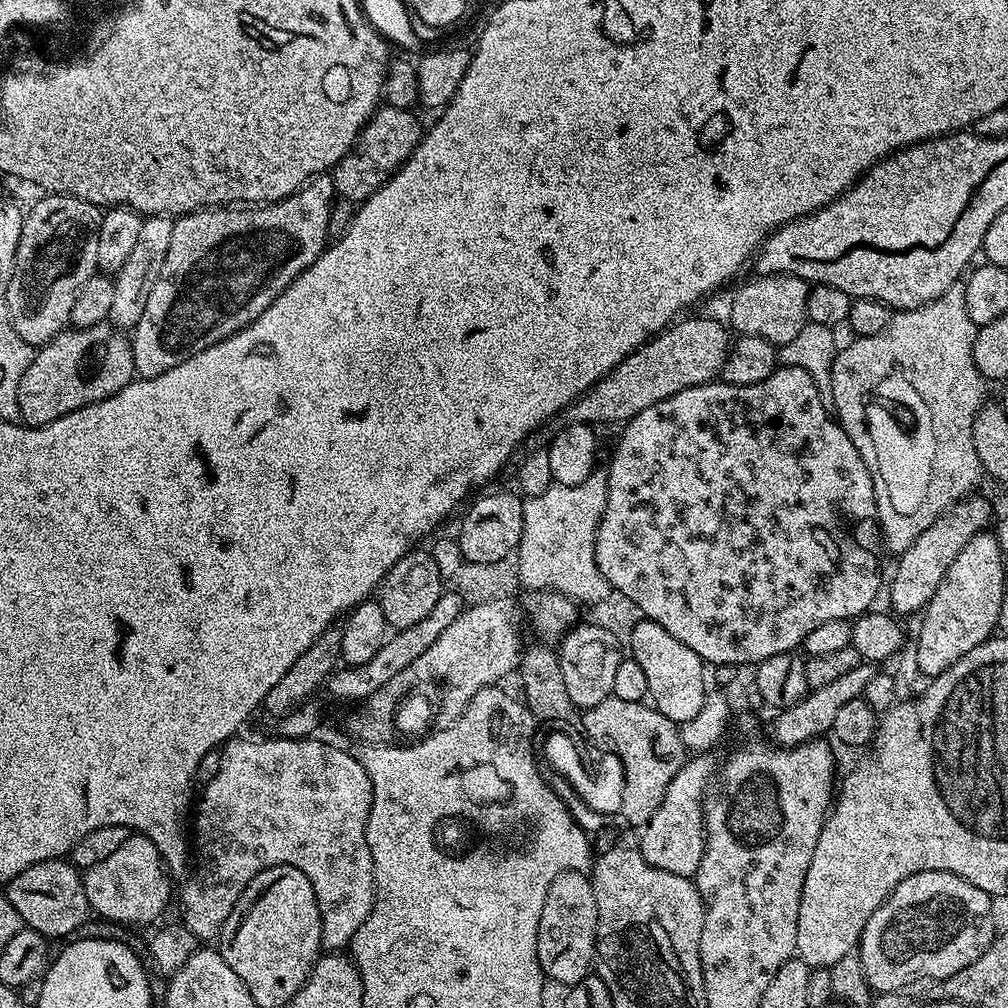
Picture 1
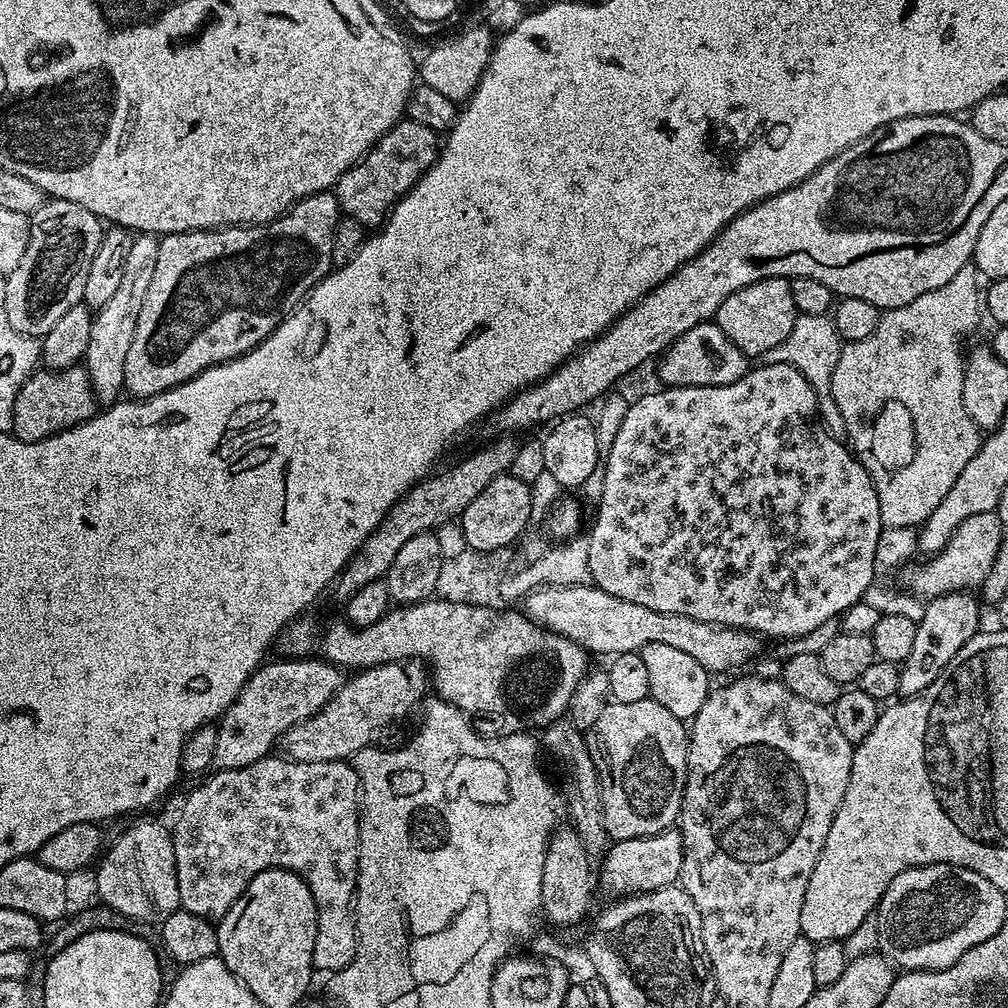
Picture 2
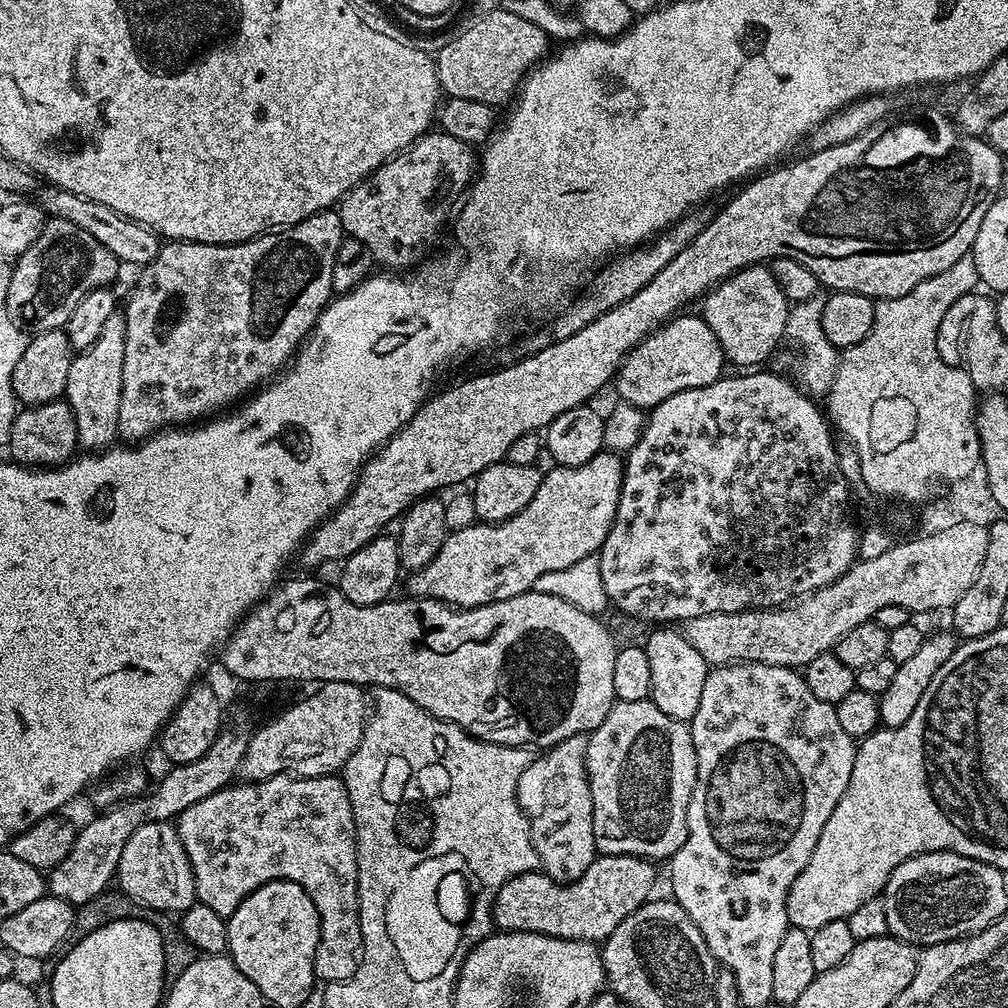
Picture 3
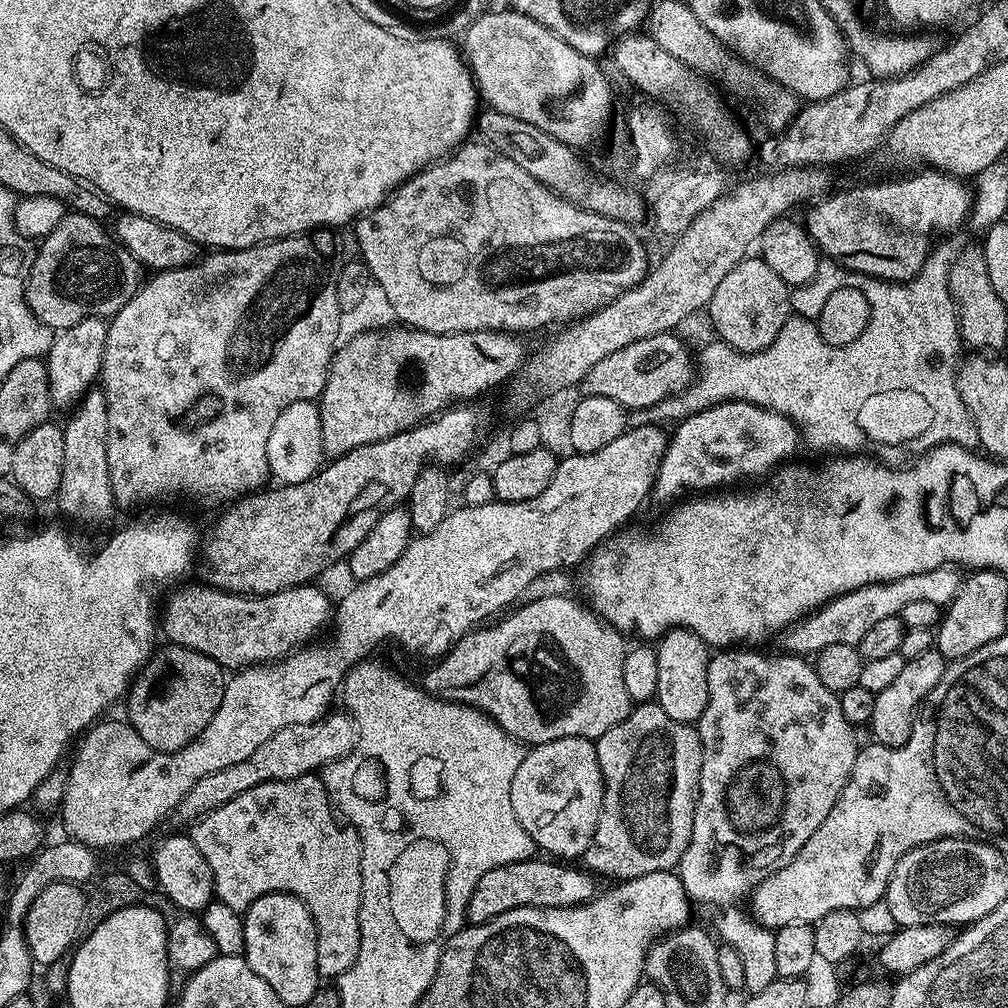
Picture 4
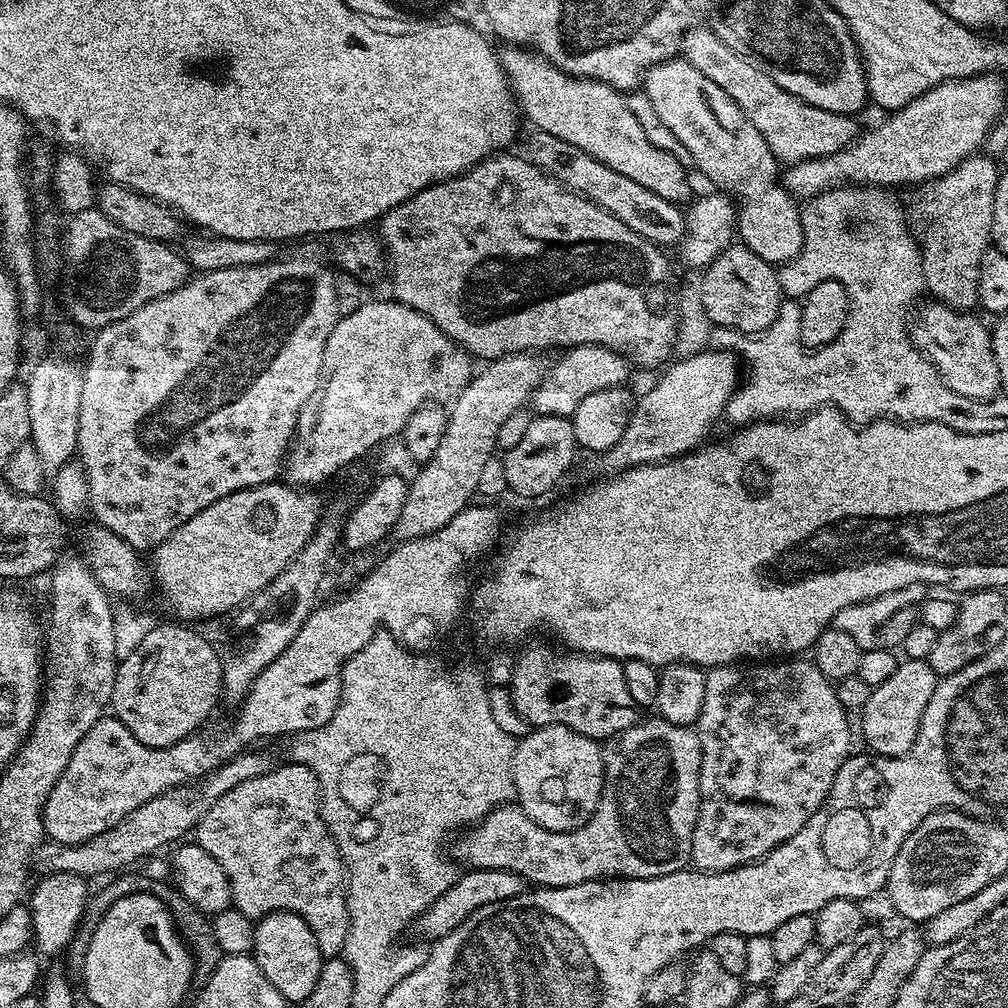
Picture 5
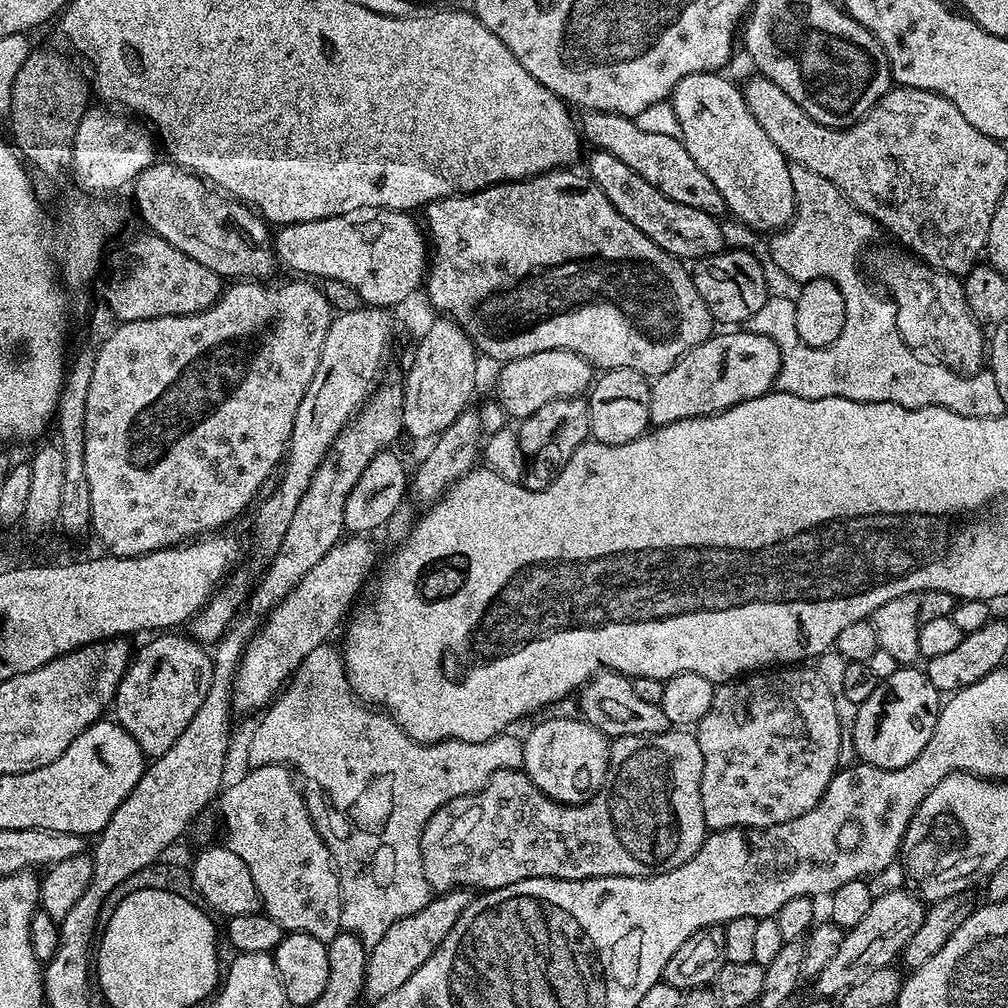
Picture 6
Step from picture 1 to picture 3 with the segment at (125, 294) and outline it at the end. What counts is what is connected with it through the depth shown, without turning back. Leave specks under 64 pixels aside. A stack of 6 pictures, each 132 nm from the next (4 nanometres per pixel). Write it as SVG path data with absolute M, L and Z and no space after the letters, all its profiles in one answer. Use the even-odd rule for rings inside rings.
M123 311L110 314L102 334L89 348L72 357L64 396L74 410L78 426L78 445L84 450L111 448L118 440L118 410L122 406L122 362L126 358L126 318Z

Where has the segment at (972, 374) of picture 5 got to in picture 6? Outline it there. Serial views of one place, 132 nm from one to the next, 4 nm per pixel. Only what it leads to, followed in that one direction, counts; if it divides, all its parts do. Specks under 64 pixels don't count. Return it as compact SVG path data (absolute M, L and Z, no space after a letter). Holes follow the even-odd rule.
M899 251L878 253L872 260L872 268L876 271L875 279L896 303L898 330L904 341L917 353L955 372L981 371L986 364L986 332L966 302L961 277L931 268L907 251Z

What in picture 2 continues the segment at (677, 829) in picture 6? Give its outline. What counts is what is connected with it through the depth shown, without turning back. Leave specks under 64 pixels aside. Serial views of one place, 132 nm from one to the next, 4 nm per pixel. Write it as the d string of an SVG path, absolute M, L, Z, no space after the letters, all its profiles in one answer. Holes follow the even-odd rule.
M651 698L642 702L610 702L594 722L591 732L587 733L586 739L590 758L596 767L596 773L600 775L600 821L604 824L605 833L613 841L625 840L626 838L646 838L673 827L680 818L680 800L684 796L684 781L688 778L688 734L689 729L685 721L674 718L666 706L658 706L658 702Z

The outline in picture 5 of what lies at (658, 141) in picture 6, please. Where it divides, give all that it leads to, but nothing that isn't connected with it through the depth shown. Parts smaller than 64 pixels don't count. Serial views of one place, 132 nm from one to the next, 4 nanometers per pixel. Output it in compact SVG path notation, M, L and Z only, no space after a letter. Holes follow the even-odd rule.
M516 46L507 51L502 56L504 75L512 85L512 95L523 119L527 123L529 120L533 129L554 134L554 138L562 138L562 142L570 142L570 146L578 146L578 150L590 154L590 158L598 158L598 162L610 166L610 170L618 170L618 174L626 174L626 178L638 182L638 186L654 190L654 194L666 198L666 202L684 206L693 199L692 184L679 160L681 157L659 149L646 138L625 93L597 80L567 76L534 51Z

